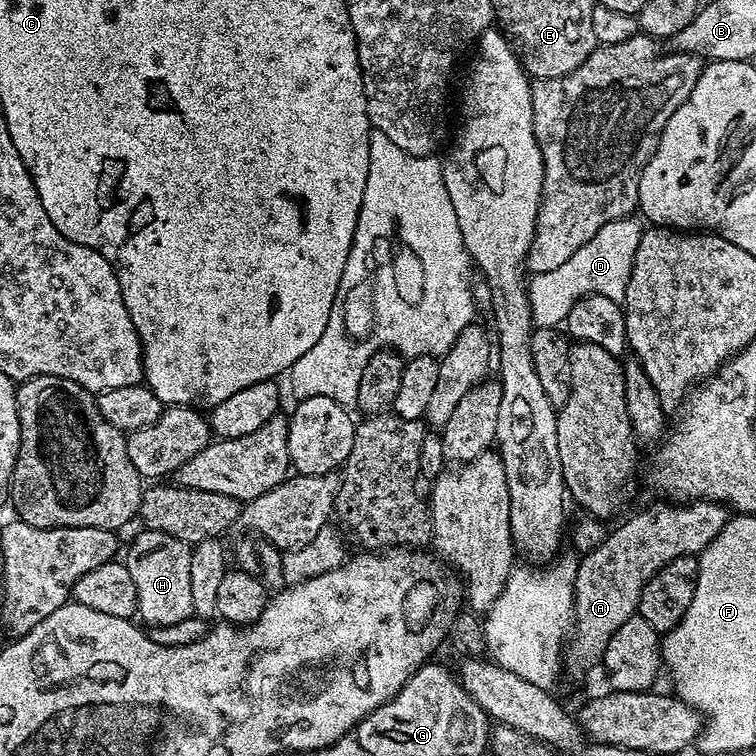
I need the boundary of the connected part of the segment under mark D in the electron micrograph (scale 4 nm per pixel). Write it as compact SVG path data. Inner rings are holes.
M636 218L611 220L570 262L562 262L558 270L537 272L527 281L528 301L532 311L532 323L536 328L555 328L565 323L568 311L583 296L595 294L620 302L632 273L632 267L638 254L642 225Z

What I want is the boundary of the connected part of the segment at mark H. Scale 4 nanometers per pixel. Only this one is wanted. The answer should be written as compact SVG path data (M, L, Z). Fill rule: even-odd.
M140 530L128 548L126 563L130 570L130 578L136 587L136 610L139 619L144 619L148 626L161 628L174 626L174 622L182 622L187 616L193 615L193 595L190 590L190 562L192 548L170 534L162 534L151 530Z

